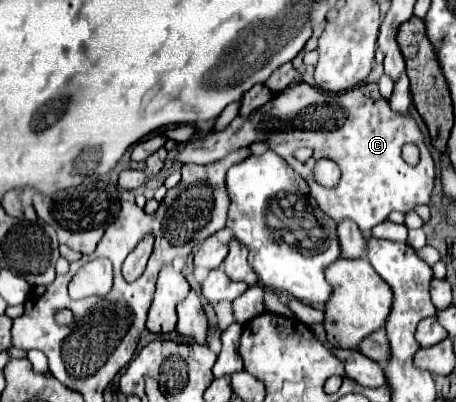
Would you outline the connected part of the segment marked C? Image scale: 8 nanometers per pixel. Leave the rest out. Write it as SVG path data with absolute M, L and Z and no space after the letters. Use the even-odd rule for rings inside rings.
M297 83L275 95L263 109L255 109L247 117L235 117L225 129L209 131L199 139L191 139L179 149L177 163L211 165L225 155L247 147L257 141L269 141L271 149L287 159L287 163L309 183L309 193L319 207L333 219L351 219L357 227L369 235L375 225L387 219L391 211L409 213L419 203L429 203L429 195L435 183L435 163L429 149L423 143L423 135L413 117L397 117L389 109L389 103L379 95L377 83L357 85L347 91L321 91L307 83ZM413 143L421 151L417 167L409 167L401 159L403 145ZM311 147L313 157L305 163L295 159L295 151ZM319 159L331 159L341 169L341 181L337 187L323 187L313 177L313 167Z

